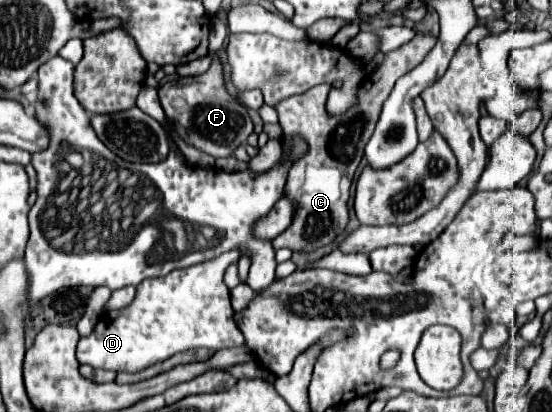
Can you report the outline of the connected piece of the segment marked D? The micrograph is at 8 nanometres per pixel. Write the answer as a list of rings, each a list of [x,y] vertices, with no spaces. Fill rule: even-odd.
[[[233,249],[211,261],[175,269],[165,277],[145,279],[145,283],[137,285],[137,295],[131,305],[105,313],[95,325],[93,333],[79,341],[79,363],[87,363],[95,369],[137,373],[155,365],[157,361],[169,359],[179,351],[197,347],[211,351],[241,347],[243,335],[233,321],[229,287],[225,287],[223,281],[225,269],[231,263],[237,263],[239,257],[241,249]]]

